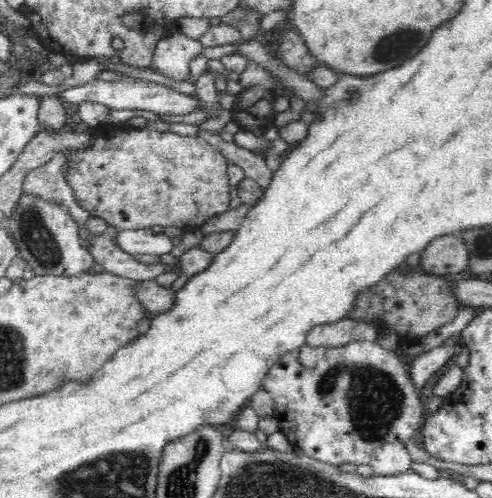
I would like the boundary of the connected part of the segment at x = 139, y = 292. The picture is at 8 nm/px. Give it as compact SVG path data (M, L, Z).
M154 280L135 282L131 290L151 316L166 312L174 304L175 292L170 287L160 286Z

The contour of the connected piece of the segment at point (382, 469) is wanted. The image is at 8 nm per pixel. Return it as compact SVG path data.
M394 442L377 448L370 460L374 475L396 475L411 471L412 460L404 443Z

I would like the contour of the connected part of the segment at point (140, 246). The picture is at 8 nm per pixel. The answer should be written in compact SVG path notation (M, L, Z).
M120 231L115 236L118 248L128 254L168 254L175 242L164 233L151 231Z

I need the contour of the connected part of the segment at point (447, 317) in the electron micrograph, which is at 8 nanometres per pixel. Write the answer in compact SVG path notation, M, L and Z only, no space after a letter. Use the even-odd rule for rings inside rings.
M398 267L374 286L362 289L355 297L352 312L347 313L347 318L380 324L398 334L410 334L410 340L420 342L426 335L453 322L461 305L456 297L446 278L438 280L438 275L422 274L418 268L410 269L409 273L402 272Z

